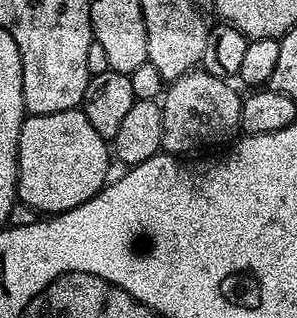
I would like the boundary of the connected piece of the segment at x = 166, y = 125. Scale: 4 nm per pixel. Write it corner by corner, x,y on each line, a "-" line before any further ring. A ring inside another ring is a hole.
204,71
184,73
179,79
168,82
160,102
163,115
164,152
189,155
208,145
221,145
228,137
236,138
241,128
242,94
232,89
230,82

